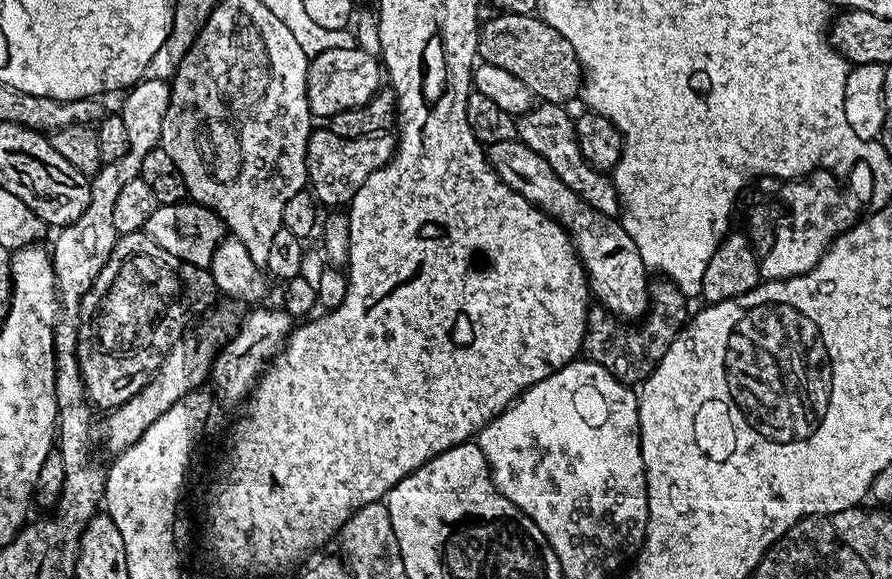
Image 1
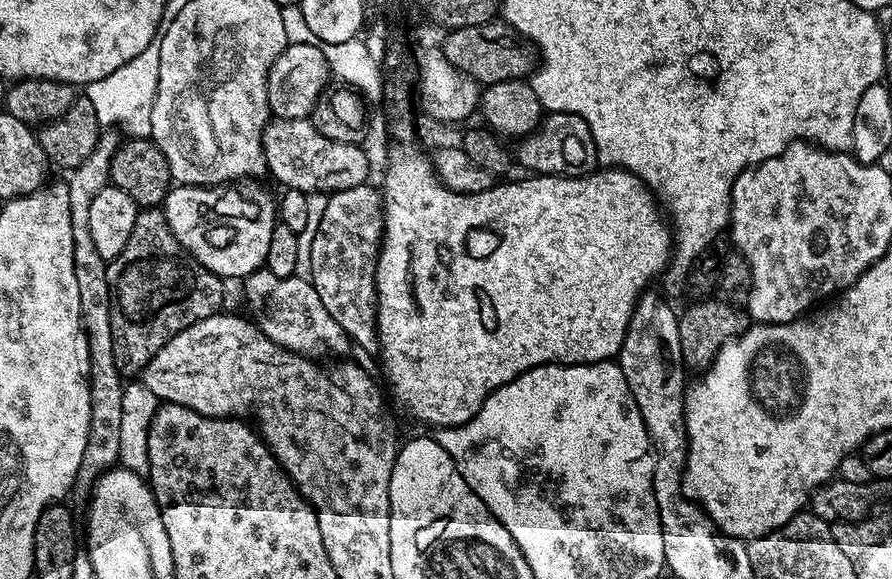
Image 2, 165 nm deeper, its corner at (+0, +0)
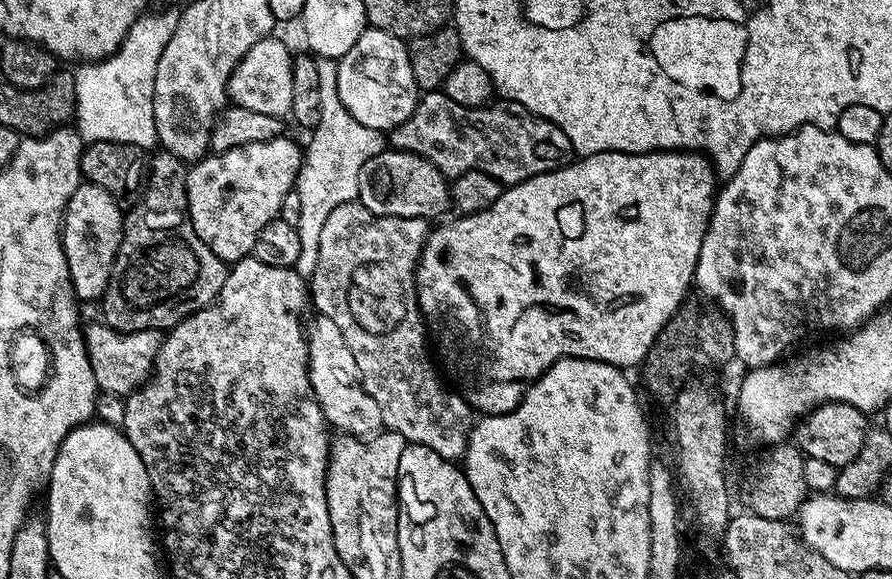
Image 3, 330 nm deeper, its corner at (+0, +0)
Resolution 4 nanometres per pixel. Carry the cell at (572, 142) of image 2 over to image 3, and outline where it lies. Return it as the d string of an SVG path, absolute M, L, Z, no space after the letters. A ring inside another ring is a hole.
M442 90L425 92L419 97L417 108L410 118L390 132L391 147L426 158L446 177L455 178L467 171L484 171L503 186L521 184L531 176L553 172L555 168L563 168L573 159L570 138L566 138L566 134L562 134L562 130L554 122L527 112L520 104L496 103L489 103L482 108L467 108L458 106L458 102L454 102Z

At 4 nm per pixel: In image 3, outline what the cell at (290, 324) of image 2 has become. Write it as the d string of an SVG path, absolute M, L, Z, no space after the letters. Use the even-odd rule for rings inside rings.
M316 314L306 324L308 341L308 377L312 383L312 394L324 411L324 419L339 433L361 438L371 438L381 431L382 410L378 410L378 402L370 398L370 394L360 382L358 362L354 362L354 354L350 354L350 346L346 346L346 338L342 338L342 330L330 318Z

